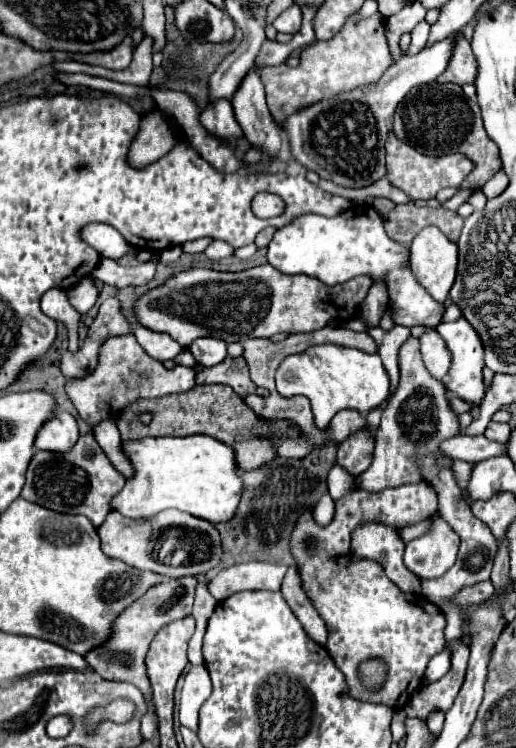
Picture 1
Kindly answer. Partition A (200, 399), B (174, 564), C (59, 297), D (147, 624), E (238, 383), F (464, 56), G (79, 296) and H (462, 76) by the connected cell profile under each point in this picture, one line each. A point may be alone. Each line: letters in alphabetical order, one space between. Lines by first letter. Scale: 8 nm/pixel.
A
B
C
D
E
F H
G

